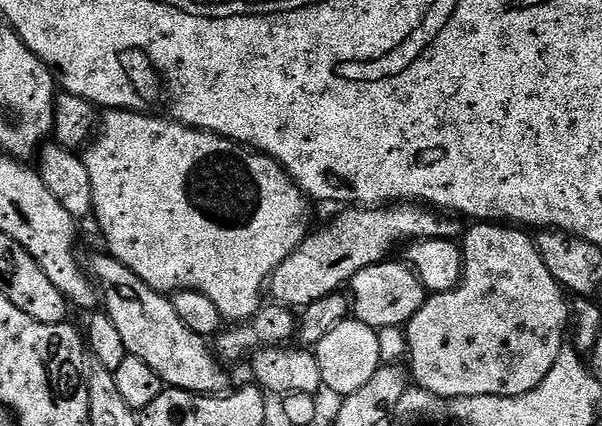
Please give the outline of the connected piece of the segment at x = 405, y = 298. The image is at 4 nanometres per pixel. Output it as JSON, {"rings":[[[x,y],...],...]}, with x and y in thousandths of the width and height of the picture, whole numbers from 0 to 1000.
{"rings":[[[658,608],[633,613],[628,622],[616,622],[595,636],[595,646],[583,655],[583,678],[583,742],[626,777],[656,763],[676,765],[678,751],[694,739],[708,704],[708,681],[698,648],[676,620],[663,622]]]}

